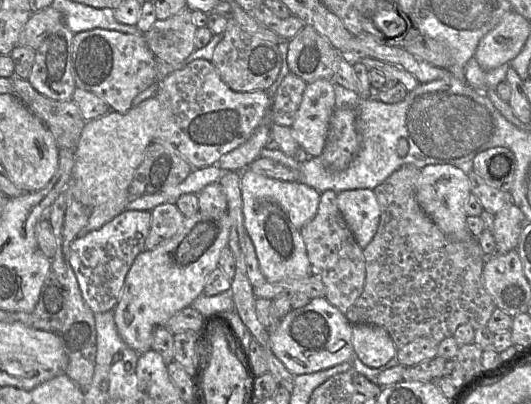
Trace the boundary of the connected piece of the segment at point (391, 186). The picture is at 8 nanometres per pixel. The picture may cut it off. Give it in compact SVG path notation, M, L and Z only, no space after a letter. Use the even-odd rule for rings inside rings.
M406 164L373 189L380 207L380 222L372 241L363 249L366 266L364 290L345 314L352 325L372 324L384 328L397 349L416 338L439 344L445 338L453 337L462 324L470 324L475 330L486 327L497 308L483 285L485 260L472 256L464 243L451 240L421 209L416 199L419 175L419 168Z

